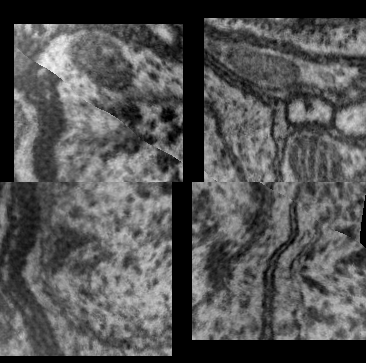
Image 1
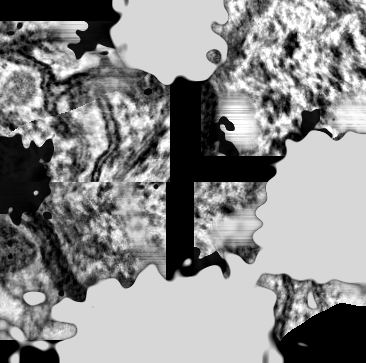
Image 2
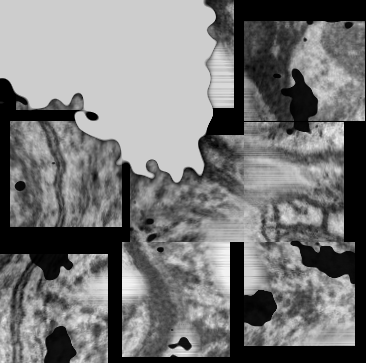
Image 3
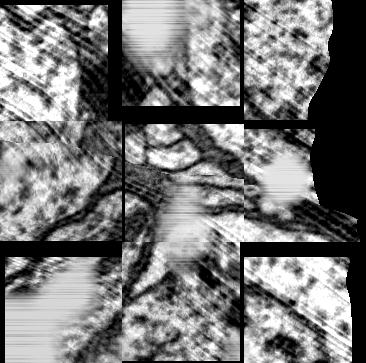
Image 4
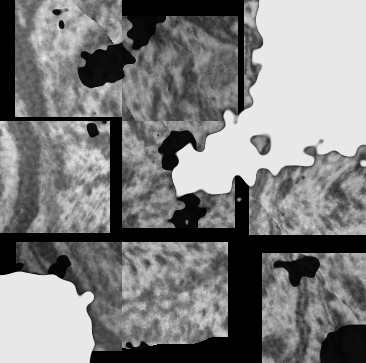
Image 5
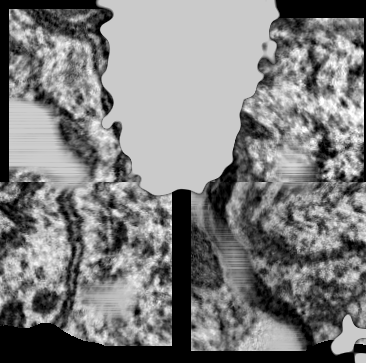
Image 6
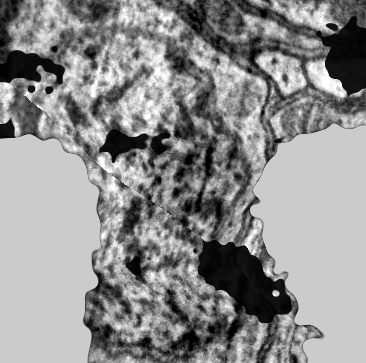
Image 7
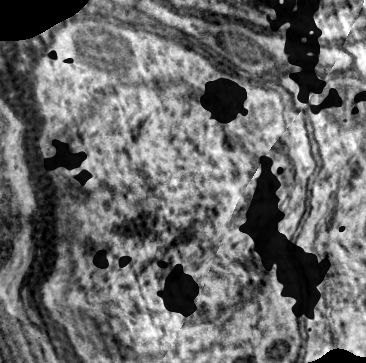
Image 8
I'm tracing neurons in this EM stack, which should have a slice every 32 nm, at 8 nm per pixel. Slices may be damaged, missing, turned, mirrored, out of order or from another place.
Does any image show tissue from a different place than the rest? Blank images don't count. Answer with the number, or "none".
4

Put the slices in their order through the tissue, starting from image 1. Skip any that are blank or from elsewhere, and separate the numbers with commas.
1, 3, 6, 8, 2, 5, 7

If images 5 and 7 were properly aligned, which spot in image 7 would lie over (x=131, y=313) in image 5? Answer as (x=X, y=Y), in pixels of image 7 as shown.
(x=123, y=352)

